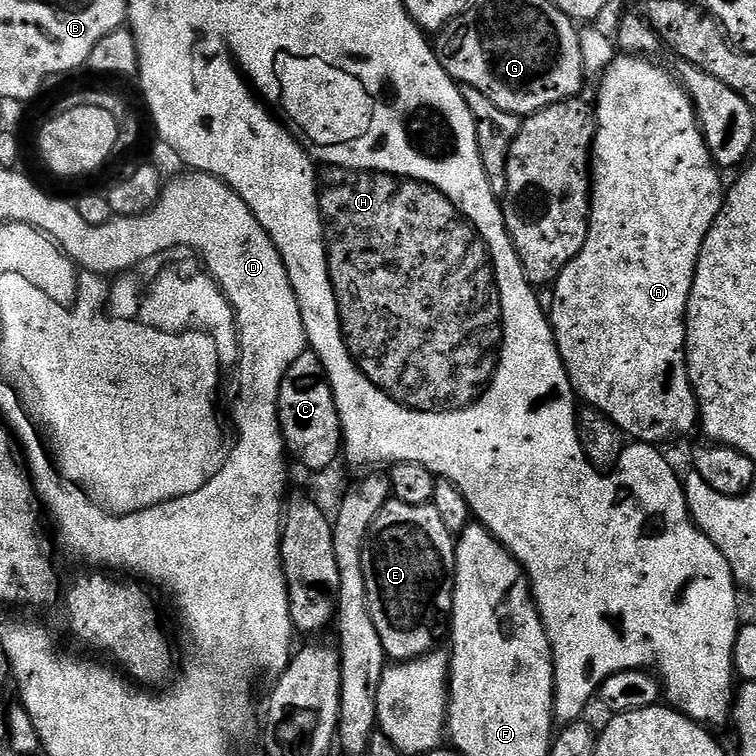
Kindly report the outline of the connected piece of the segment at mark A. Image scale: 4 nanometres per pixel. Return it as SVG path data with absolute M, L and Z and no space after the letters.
M620 54L600 77L598 81L600 93L597 94L596 100L594 99L597 129L596 138L592 141L594 159L590 165L592 181L590 231L580 253L566 265L562 274L554 282L556 301L550 317L552 333L562 362L566 366L566 374L572 383L573 392L587 407L595 408L601 415L611 419L625 437L653 446L664 446L667 440L676 440L688 432L687 426L680 424L680 384L676 381L676 368L684 370L688 366L684 349L686 342L684 315L688 309L688 299L694 282L696 263L702 250L702 242L710 226L718 218L726 195L725 185L720 185L721 169L716 167L716 161L713 160L706 146L700 122L696 118L696 107L692 105L692 100L688 97L683 83L673 73L672 76L666 69L659 68L647 55Z

